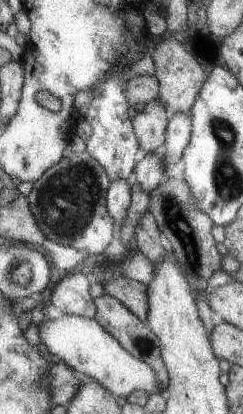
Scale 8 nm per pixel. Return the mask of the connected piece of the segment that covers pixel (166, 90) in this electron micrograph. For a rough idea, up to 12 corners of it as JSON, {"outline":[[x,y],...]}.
{"outline":[[174,37],[152,58],[158,98],[168,112],[190,112],[206,71]]}

